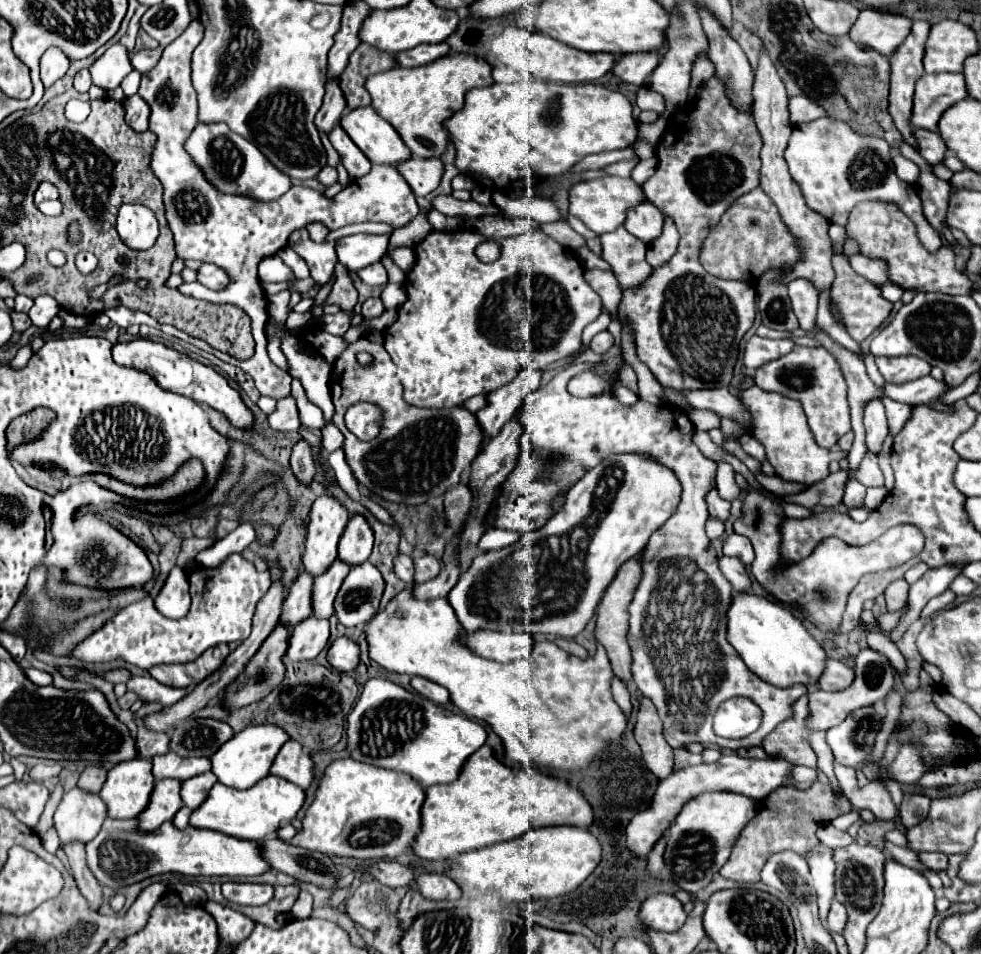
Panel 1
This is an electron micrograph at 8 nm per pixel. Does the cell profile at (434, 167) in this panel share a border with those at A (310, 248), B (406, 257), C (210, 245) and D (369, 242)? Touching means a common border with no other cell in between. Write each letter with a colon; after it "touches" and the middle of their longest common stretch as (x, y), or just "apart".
A: apart
B: apart
C: touches (405, 180)
D: apart

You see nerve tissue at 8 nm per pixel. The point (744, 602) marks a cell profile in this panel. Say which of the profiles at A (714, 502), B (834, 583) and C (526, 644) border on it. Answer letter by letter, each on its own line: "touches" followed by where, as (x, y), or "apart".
A: apart
B: touches (783, 602)
C: apart

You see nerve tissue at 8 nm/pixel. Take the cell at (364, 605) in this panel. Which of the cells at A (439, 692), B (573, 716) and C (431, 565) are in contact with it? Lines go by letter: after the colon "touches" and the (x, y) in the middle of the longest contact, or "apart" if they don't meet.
A: apart
B: touches (368, 619)
C: apart

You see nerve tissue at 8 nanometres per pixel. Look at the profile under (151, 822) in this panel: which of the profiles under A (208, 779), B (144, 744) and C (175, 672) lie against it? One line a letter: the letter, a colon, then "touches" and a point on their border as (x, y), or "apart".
A: touches (180, 794)
B: apart
C: apart

